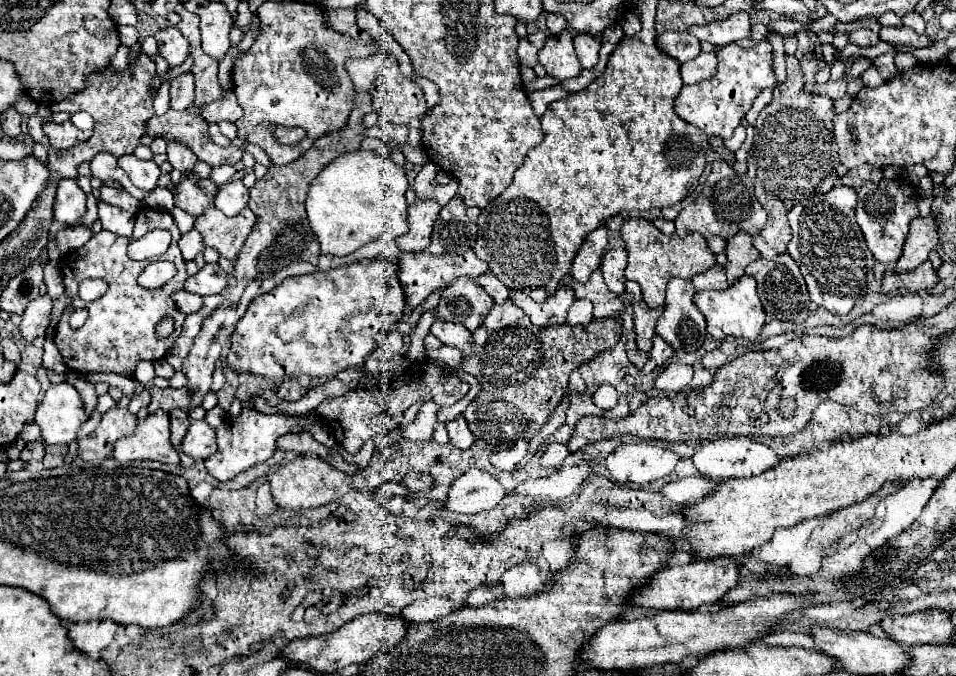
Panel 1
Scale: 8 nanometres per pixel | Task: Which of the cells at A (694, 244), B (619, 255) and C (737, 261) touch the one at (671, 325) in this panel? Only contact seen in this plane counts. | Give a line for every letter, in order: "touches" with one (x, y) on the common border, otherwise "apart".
A: touches (666, 286)
B: apart
C: apart

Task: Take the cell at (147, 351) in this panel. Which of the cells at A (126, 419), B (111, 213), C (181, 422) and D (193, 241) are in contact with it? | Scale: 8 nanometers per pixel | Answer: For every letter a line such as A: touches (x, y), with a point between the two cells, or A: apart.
A: apart
B: touches (119, 235)
C: apart
D: touches (179, 250)

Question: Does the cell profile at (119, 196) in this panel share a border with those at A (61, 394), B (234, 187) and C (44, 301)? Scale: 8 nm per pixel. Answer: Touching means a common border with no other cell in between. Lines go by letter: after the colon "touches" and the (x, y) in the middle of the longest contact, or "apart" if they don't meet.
A: apart
B: apart
C: apart

